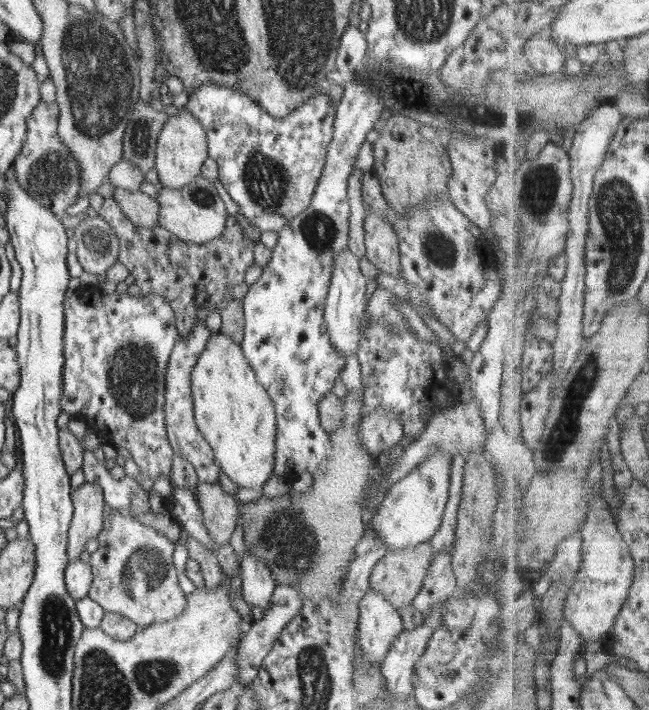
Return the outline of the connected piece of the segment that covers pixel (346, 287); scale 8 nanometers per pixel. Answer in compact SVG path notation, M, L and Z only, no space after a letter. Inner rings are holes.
M349 249L335 256L335 265L333 266L329 293L325 300L323 313L330 342L344 358L357 354L359 349L360 324L362 324L367 304L367 283L368 280L360 271L359 259Z

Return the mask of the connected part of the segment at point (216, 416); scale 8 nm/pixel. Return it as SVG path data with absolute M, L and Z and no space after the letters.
M220 330L210 335L206 348L192 367L191 391L196 426L211 446L221 470L239 487L262 488L272 475L274 466L277 431L274 405L267 390L256 378L254 369L244 358L241 346Z

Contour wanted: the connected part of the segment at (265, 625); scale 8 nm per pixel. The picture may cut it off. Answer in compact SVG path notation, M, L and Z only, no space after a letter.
M276 584L276 590L274 590L274 594L272 594L272 602L270 606L266 608L266 612L264 612L264 618L255 621L255 625L252 626L252 629L240 639L238 646L239 658L237 658L237 663L239 664L239 678L236 679L236 683L242 685L250 684L257 678L264 657L273 648L273 644L278 638L278 635L280 635L292 619L298 615L302 606L302 594L298 592L298 588Z

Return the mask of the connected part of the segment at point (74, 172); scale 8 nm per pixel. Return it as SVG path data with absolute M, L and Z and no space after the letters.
M40 102L26 121L26 141L20 154L14 159L13 170L17 183L40 205L52 213L62 216L75 204L81 188L79 180L79 164L68 147L57 135L59 107L56 103Z

